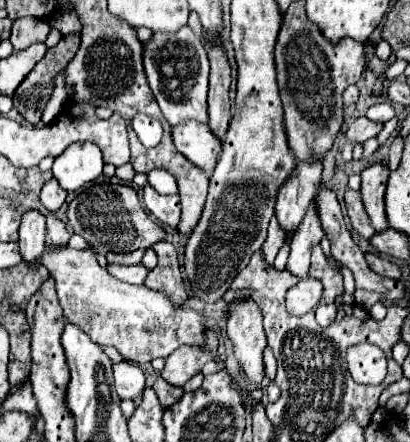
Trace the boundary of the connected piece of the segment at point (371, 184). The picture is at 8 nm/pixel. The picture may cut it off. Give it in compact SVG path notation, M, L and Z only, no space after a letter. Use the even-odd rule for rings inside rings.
M373 164L361 172L361 196L365 204L365 212L375 228L375 232L383 232L387 224L385 214L385 188L387 188L389 170L383 164Z

